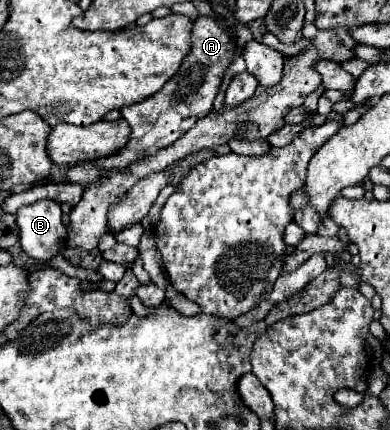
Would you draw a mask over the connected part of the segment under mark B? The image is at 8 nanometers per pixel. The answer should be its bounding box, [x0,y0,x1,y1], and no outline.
[17,199,65,263]

